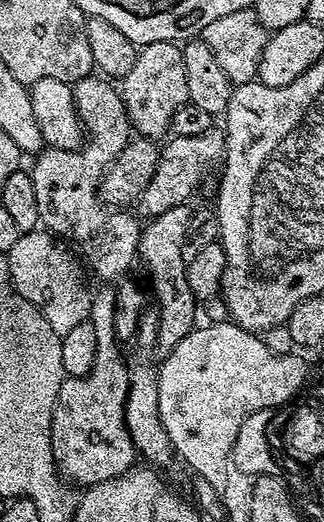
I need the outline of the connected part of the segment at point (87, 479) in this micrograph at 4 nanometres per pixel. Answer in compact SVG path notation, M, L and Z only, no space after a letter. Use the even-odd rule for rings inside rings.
M107 286L94 293L90 323L97 330L97 358L89 374L67 376L57 390L57 402L51 411L51 453L55 470L64 481L76 480L82 486L105 482L134 469L137 462L135 443L125 422L125 404L129 394L129 364L119 353L115 341L117 319L116 293Z

